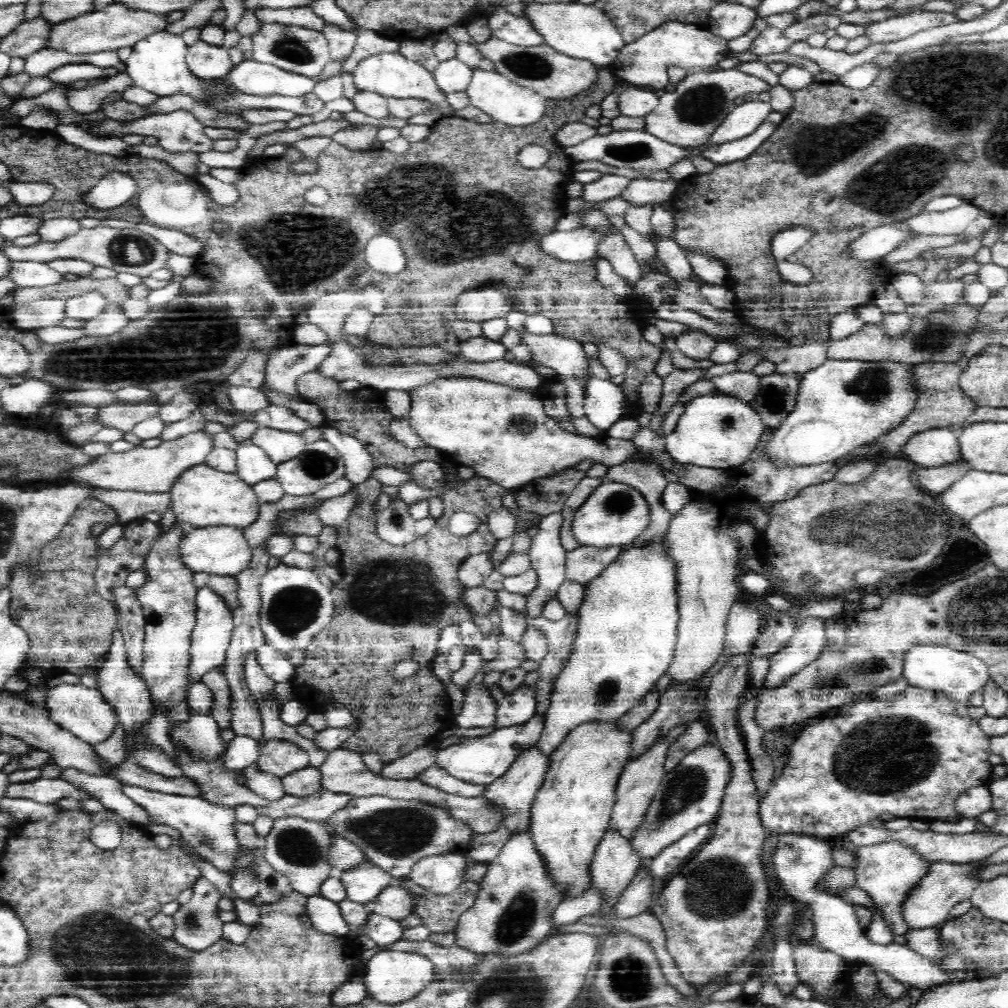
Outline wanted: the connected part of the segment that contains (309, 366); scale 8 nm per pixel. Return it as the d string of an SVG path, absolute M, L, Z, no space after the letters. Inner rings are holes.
M326 342L318 345L292 344L284 347L267 360L262 387L268 388L270 392L294 396L294 399L300 400L296 390L298 376L319 367L326 356L328 356Z

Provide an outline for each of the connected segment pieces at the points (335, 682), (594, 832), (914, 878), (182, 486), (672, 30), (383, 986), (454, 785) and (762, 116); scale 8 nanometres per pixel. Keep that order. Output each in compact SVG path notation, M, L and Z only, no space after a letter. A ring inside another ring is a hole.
M474 476L442 497L443 512L435 519L428 532L416 534L406 544L390 544L378 533L378 520L382 512L376 510L376 502L380 494L384 493L384 486L383 482L374 478L368 478L357 485L358 490L362 492L362 504L337 527L335 550L340 553L338 567L343 576L340 582L331 587L336 604L335 611L328 626L310 640L305 650L306 658L302 664L295 665L291 682L301 695L314 694L321 701L326 694L330 694L335 705L346 706L356 718L356 726L339 748L356 752L358 755L374 752L386 766L417 748L432 745L444 730L456 726L446 687L430 666L437 655L436 643L441 630L469 617L471 608L463 598L467 594L468 587L460 581L460 568L468 554L495 549L498 536L491 531L486 519L488 514L501 508L501 498L509 491L493 480ZM460 510L472 512L482 519L480 526L468 536L454 536L445 522L450 515ZM402 660L418 663L418 670L406 678L394 676L393 670Z
M584 723L570 732L563 743L551 754L550 768L545 781L538 789L531 804L531 827L529 834L544 863L544 874L549 886L556 891L562 904L583 898L593 888L591 872L594 871L596 851L608 834L609 820L613 813L614 790L622 772L628 738L631 732L616 731L612 723Z
M890 836L886 840L860 846L856 852L855 863L857 886L873 899L890 930L896 935L904 936L909 932L903 918L904 906L910 893L931 873L933 862L918 852L912 843L908 844Z
M206 464L190 468L176 482L171 492L171 510L185 527L232 527L244 530L258 520L262 504L258 501L252 485L242 481L235 473L219 472Z
M672 22L625 45L619 57L607 65L606 69L613 76L626 80L635 87L668 89L669 66L680 66L689 71L715 69L718 62L728 56L728 41L729 39L712 34L703 25Z
M377 948L366 955L366 972L360 977L367 991L366 996L377 1003L398 1004L410 1000L434 981L432 962L424 956L400 949L384 948Z
M438 765L428 768L420 774L419 779L430 786L439 788L444 792L450 794L457 794L461 797L482 796L488 790L486 784L478 784L474 782L468 782L460 778L456 778L451 774L448 774L443 768Z
M760 100L735 105L732 112L714 131L709 142L730 142L744 138L756 132L771 112L771 104Z

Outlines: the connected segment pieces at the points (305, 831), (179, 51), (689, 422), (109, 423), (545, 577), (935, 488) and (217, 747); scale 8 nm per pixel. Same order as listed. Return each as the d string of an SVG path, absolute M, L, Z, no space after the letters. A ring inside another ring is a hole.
M282 816L275 819L265 839L267 863L288 877L293 890L306 895L318 895L322 883L335 875L333 848L337 840L327 822L303 816Z
M168 30L157 31L142 38L131 46L131 53L124 62L125 71L136 81L136 87L155 93L159 97L169 96L177 91L188 91L200 103L205 103L205 98L199 96L198 77L192 75L184 62L187 53L186 40L182 34L172 34Z
M718 392L698 397L685 406L676 428L666 436L666 451L678 463L726 470L748 461L765 428L760 415L748 403Z
M120 402L98 407L96 420L103 428L112 428L125 434L132 431L144 418L158 412L157 402Z
M562 511L552 512L552 514L545 515L537 525L539 531L534 537L533 545L528 555L534 571L539 573L540 584L538 588L534 589L533 593L525 597L524 613L530 619L537 619L541 616L542 604L546 602L546 598L552 596L552 594L557 594L558 586L567 580L567 550L564 549L559 538L559 530L562 526L563 518Z
M962 454L954 460L934 467L922 467L918 472L919 482L924 484L924 489L930 492L944 492L949 490L957 480L972 470L972 466Z
M211 715L192 716L187 723L171 732L171 738L186 748L191 748L199 756L214 758L218 752L226 752L229 745L221 740L221 728Z

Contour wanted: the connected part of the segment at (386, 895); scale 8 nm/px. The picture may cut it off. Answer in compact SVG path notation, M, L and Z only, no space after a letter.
M400 879L382 888L376 898L368 901L366 907L372 915L384 916L400 921L413 913L416 896L402 888Z

